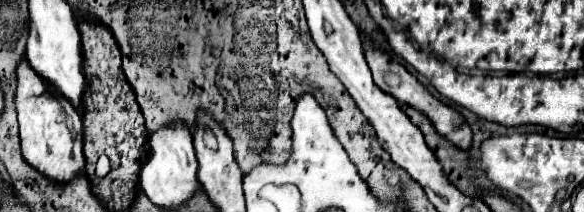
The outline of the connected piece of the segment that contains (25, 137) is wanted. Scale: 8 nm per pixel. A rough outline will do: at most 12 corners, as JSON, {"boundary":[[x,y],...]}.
{"boundary":[[21,61],[23,159],[65,185],[85,171],[83,121]]}

